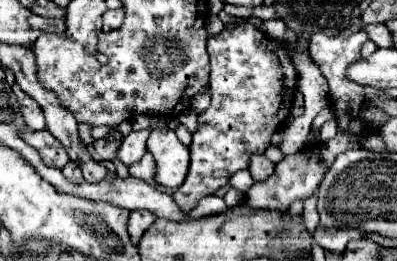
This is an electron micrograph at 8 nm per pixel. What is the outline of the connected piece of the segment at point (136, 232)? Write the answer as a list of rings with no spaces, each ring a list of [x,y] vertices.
[[[130,211],[128,233],[130,233],[134,245],[138,245],[140,237],[144,235],[144,231],[146,231],[154,221],[156,221],[156,217],[152,217],[152,213],[148,213],[148,211]]]

